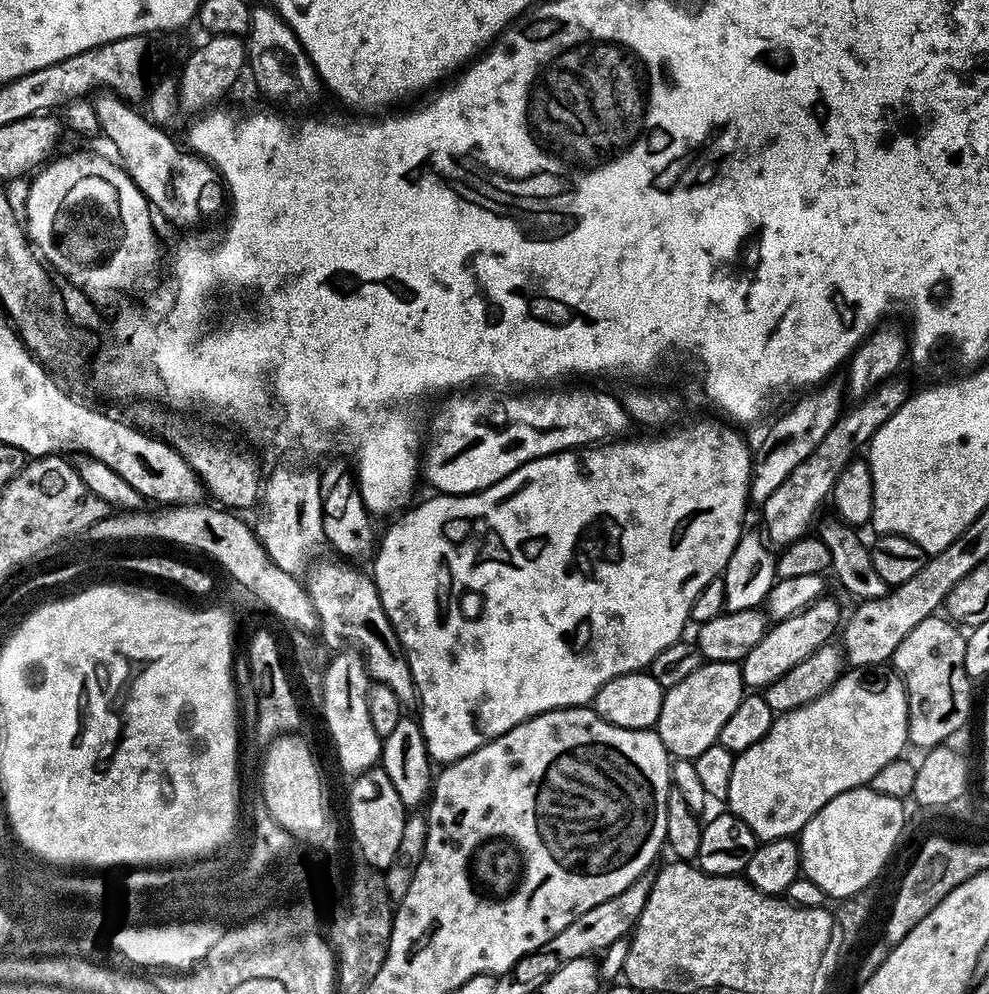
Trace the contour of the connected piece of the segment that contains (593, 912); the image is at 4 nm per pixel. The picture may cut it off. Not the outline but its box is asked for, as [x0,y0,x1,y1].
[546,871,655,962]

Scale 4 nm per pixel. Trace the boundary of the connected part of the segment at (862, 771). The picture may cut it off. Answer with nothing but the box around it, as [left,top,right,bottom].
[726,666,908,841]

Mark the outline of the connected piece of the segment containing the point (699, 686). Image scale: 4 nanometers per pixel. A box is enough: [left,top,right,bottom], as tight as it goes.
[654,662,746,761]

